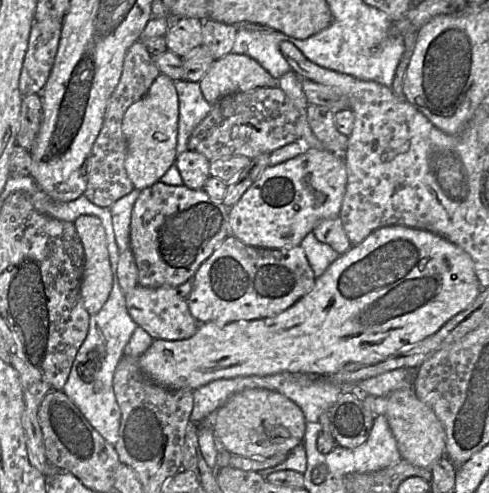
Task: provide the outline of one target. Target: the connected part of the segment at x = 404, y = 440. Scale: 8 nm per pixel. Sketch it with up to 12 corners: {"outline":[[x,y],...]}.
{"outline":[[412,387],[377,397],[402,459],[429,469],[446,435]]}

